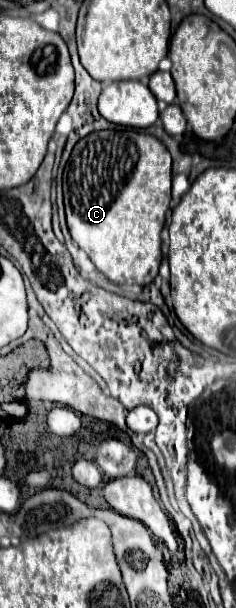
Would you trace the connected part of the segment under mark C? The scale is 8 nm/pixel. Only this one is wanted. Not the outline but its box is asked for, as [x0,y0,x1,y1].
[62,129,172,285]

